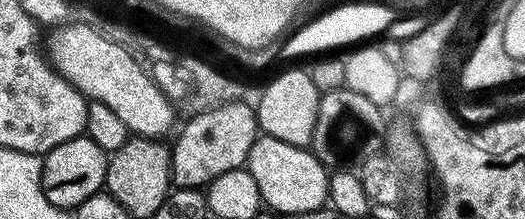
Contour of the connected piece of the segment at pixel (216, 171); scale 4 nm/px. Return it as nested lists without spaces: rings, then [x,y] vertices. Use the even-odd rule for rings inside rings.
[[[237,101],[198,113],[187,120],[176,144],[171,144],[172,183],[176,187],[207,188],[222,173],[244,167],[248,154],[258,137],[256,109],[250,102]]]

